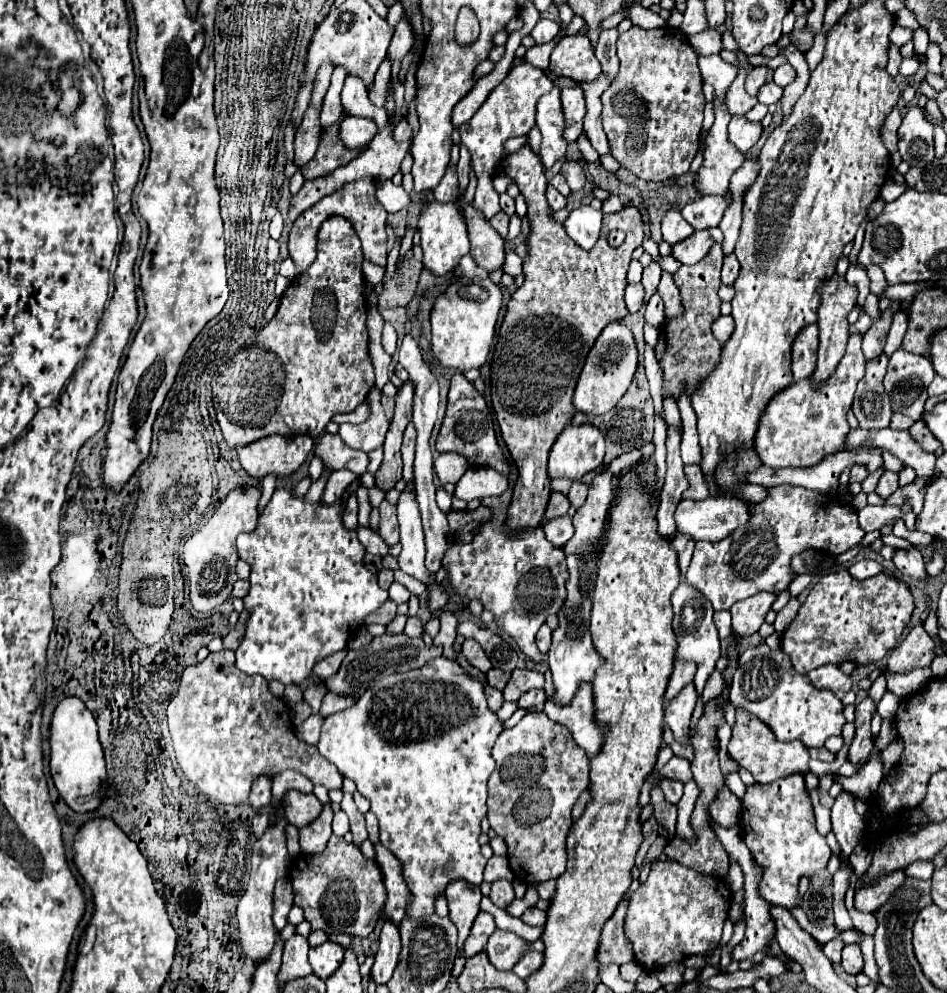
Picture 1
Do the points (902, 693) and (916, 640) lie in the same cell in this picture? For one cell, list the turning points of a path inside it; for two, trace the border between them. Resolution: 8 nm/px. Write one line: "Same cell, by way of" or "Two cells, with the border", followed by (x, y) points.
Two cells, with the border (885, 669), (887, 669), (889, 673), (905, 674), (909, 673), (910, 671), (913, 671), (914, 669), (930, 667)

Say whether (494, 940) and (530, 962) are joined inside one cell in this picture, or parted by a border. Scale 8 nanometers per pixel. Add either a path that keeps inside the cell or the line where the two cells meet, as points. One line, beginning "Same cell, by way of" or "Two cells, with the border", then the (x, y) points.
Two cells, with the border (512, 970), (512, 968), (515, 967), (515, 965), (519, 962), (519, 959), (523, 957), (525, 953), (537, 952), (543, 954)

